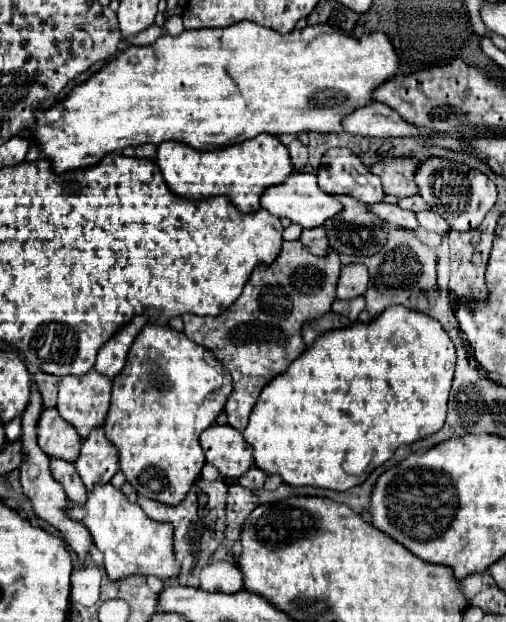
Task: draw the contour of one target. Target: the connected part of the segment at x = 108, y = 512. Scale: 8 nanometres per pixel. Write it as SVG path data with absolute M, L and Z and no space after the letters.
M110 482L94 486L84 504L70 502L66 512L90 530L96 548L104 554L104 568L112 580L130 574L152 574L160 580L178 576L180 568L172 554L172 526L168 522L154 522L148 518L138 504L128 502L128 498Z

